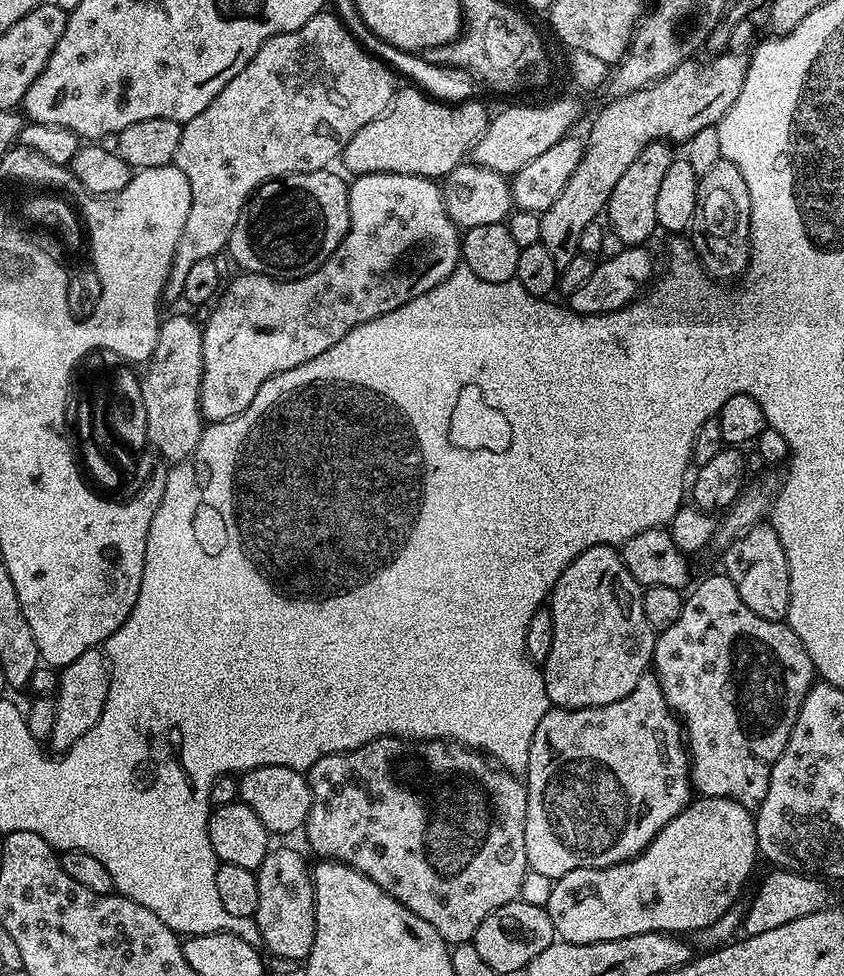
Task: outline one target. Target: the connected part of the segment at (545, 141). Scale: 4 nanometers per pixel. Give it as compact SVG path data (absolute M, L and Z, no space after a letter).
M552 100L549 104L520 104L517 108L504 108L493 115L482 138L472 147L471 159L483 168L494 170L506 177L513 177L526 162L534 162L538 154L550 150L573 131L572 123L580 116L580 108L572 100Z

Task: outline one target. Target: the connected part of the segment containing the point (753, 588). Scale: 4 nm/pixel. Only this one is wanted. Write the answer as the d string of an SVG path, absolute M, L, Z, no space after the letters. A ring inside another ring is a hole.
M771 523L755 524L749 532L744 532L723 549L723 571L734 582L742 602L758 614L758 618L783 621L788 615L790 606L790 578L787 566L786 551Z

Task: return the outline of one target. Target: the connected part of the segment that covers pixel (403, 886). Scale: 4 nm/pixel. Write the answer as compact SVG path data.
M383 736L364 744L353 752L339 752L318 758L314 766L307 769L308 785L312 787L312 805L306 825L308 844L317 852L317 857L326 860L339 860L366 874L386 894L390 894L406 910L418 914L449 946L466 944L476 937L478 926L498 910L521 895L520 887L524 884L524 875L529 875L526 858L526 810L528 809L528 785L519 775L507 772L497 766L483 752L457 744L455 740L405 740L402 736Z

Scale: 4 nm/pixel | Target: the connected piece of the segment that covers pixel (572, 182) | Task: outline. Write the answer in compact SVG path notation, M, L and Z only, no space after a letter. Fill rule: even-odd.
M729 50L721 56L704 58L701 64L698 61L693 58L682 62L682 66L661 80L617 95L612 98L616 100L610 101L597 114L574 174L570 174L566 186L562 186L562 194L554 198L554 206L540 213L540 243L550 250L557 268L565 268L573 258L581 255L582 230L597 223L599 216L596 215L605 211L614 186L618 186L618 178L626 174L630 162L634 162L648 144L655 140L688 140L690 134L698 134L698 130L715 128L730 106L734 106L748 73L749 57Z

